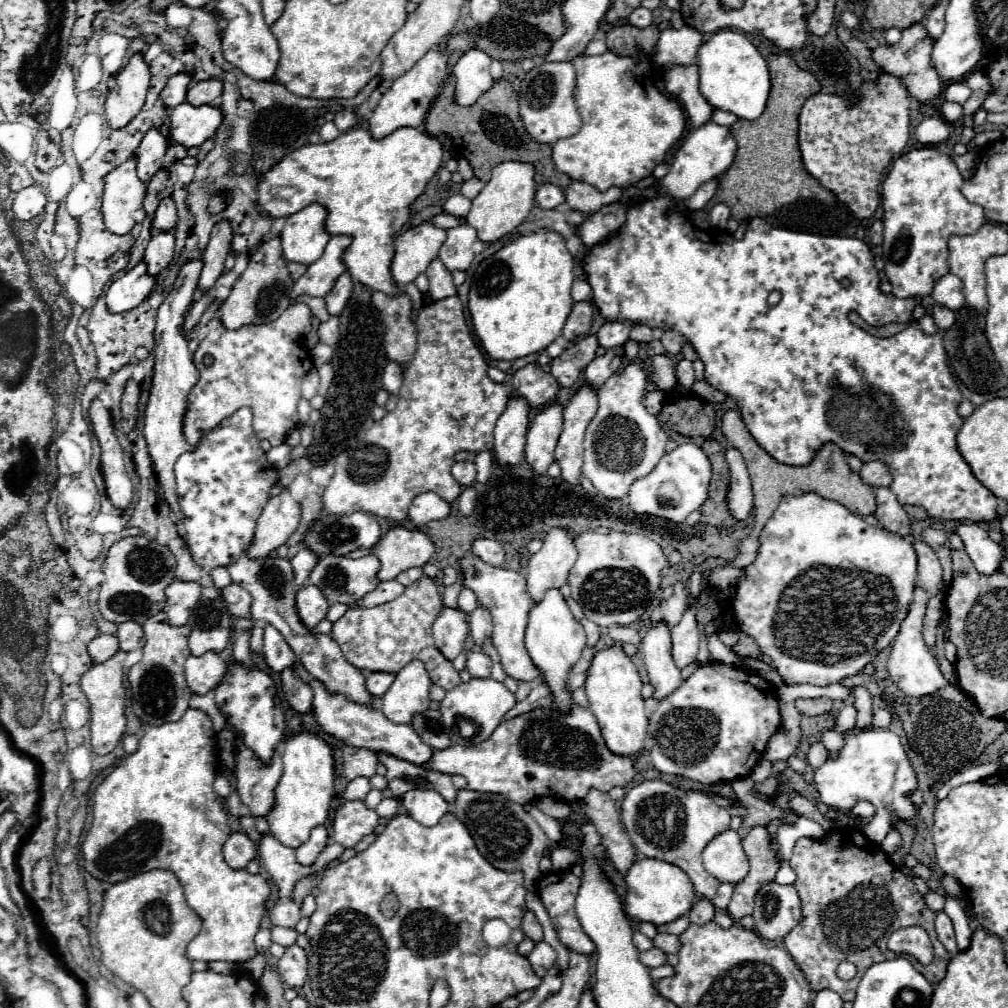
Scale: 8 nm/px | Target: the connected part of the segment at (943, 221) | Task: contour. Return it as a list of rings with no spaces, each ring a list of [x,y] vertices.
[[[913,149],[893,161],[887,179],[883,181],[883,271],[895,297],[931,295],[935,283],[949,273],[949,235],[973,235],[985,223],[983,209],[963,197],[961,185],[963,177],[951,157],[935,149]]]

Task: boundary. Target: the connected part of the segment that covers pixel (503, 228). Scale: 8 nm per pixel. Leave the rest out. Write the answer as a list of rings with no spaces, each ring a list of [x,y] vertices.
[[[519,161],[499,163],[491,171],[489,183],[473,199],[473,207],[467,215],[467,225],[477,229],[477,237],[481,241],[497,241],[503,235],[517,229],[527,219],[527,215],[535,205],[535,191],[537,191],[535,167],[531,167],[531,163],[519,163]]]

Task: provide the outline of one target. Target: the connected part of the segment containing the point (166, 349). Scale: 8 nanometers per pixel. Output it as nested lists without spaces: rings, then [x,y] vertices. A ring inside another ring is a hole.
[[[201,257],[189,259],[181,271],[179,277],[173,283],[171,293],[167,295],[167,299],[163,301],[163,305],[157,311],[157,327],[155,327],[155,375],[153,375],[153,387],[151,387],[151,397],[145,409],[145,427],[143,427],[143,435],[147,441],[147,449],[149,449],[149,457],[153,461],[153,471],[157,473],[159,479],[159,487],[163,497],[167,499],[171,511],[175,513],[177,521],[181,521],[181,511],[177,505],[177,495],[175,495],[175,461],[179,459],[179,455],[191,451],[193,447],[185,441],[183,437],[183,429],[181,429],[181,419],[187,407],[187,395],[191,391],[191,387],[199,381],[199,371],[193,363],[193,357],[189,353],[187,347],[187,339],[185,339],[185,331],[183,331],[183,323],[187,317],[187,311],[193,303],[193,295],[197,291],[199,285],[199,275],[203,269],[203,261]]]

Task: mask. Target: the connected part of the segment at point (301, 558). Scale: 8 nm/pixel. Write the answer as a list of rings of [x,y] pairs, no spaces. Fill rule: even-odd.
[[[303,549],[295,557],[291,557],[291,565],[293,565],[293,571],[295,571],[295,585],[297,587],[307,583],[307,575],[313,571],[315,563],[317,563],[317,557],[309,549]]]

